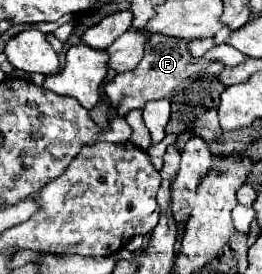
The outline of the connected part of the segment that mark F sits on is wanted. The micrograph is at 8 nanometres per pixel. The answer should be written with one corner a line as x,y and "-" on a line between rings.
151,33
141,63
133,71
119,73
111,83
105,85
105,93
111,99
111,105
119,111
119,115
125,115
131,109
145,107
145,103
149,103
151,99
169,97
175,91
175,87
199,75
203,69
209,67
209,63
213,61
195,59
189,53
189,41
179,39
179,37
167,37
163,33

